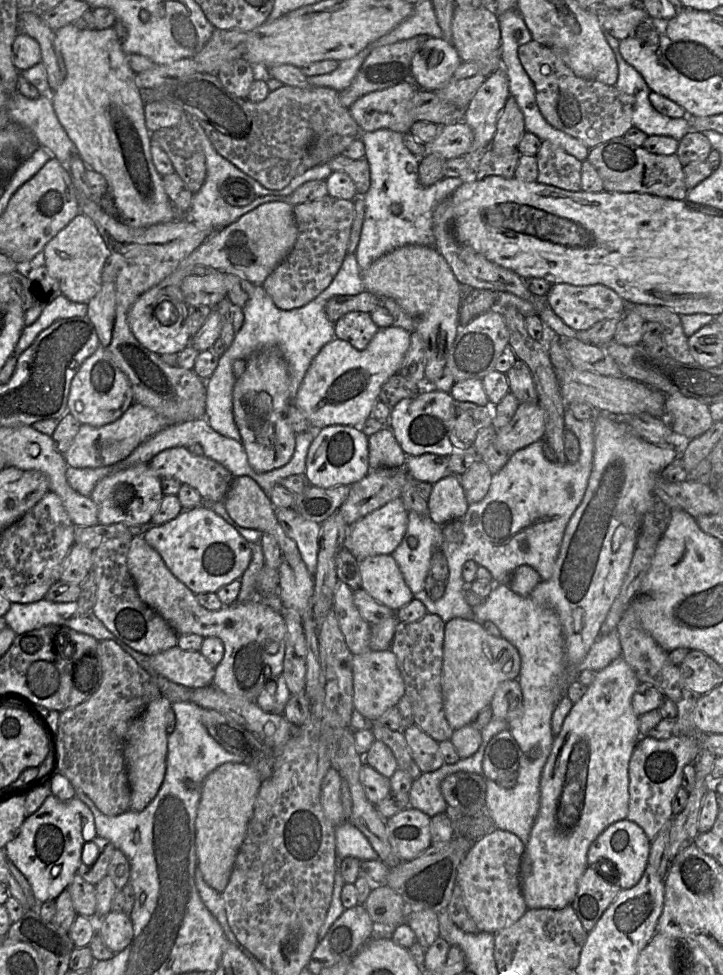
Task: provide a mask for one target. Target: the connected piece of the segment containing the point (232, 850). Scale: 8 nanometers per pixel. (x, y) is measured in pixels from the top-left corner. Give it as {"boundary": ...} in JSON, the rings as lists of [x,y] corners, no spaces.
{"boundary":[[[233,762],[221,764],[203,781],[195,822],[197,868],[205,882],[220,893],[228,885],[245,839],[261,782],[255,769],[245,763]]]}

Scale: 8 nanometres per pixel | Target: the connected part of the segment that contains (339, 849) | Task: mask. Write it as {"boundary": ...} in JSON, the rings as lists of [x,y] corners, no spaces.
{"boundary":[[[344,821],[335,829],[336,854],[339,859],[355,857],[360,861],[378,860],[365,835],[349,821]]]}

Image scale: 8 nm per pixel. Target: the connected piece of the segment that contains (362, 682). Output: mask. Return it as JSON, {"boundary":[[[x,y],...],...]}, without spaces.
{"boundary":[[[391,649],[353,656],[353,705],[368,721],[375,721],[405,695],[405,685]]]}

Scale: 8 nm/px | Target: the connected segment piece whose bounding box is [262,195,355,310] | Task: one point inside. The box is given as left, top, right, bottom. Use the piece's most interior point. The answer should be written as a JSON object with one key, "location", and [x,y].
{"location":[323,226]}

